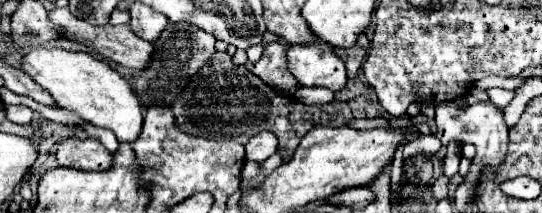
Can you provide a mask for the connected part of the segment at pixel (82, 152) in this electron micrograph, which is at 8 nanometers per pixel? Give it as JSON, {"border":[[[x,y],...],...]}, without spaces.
{"border":[[[69,136],[57,148],[57,162],[69,168],[107,170],[111,166],[111,152],[93,138],[79,140],[77,136]]]}

